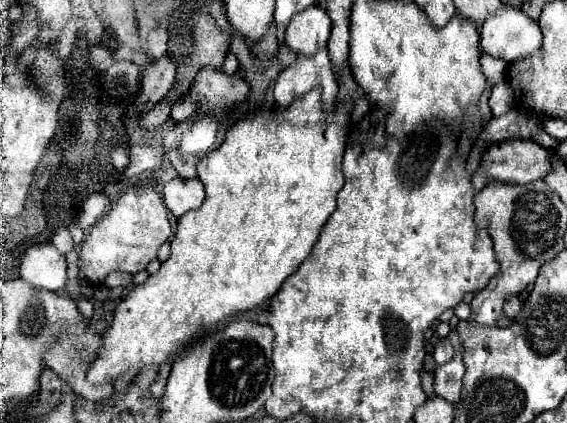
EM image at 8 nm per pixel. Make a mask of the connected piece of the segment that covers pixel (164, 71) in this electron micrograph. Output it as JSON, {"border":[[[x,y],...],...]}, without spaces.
{"border":[[[168,56],[150,62],[144,70],[140,96],[136,100],[138,112],[148,112],[150,108],[154,108],[154,104],[158,104],[170,92],[170,88],[174,86],[174,78],[176,66]]]}

